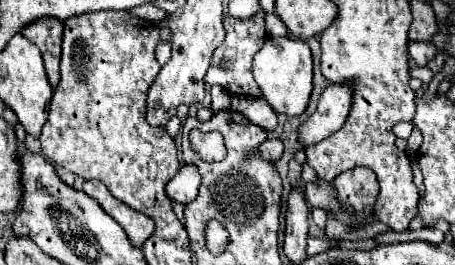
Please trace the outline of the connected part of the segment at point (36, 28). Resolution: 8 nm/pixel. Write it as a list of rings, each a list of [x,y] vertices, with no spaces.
[[[39,18],[39,22],[31,22],[31,26],[25,26],[21,32],[25,38],[29,38],[43,54],[45,72],[49,78],[51,88],[59,84],[59,60],[61,60],[61,40],[63,40],[63,22],[59,18]]]

